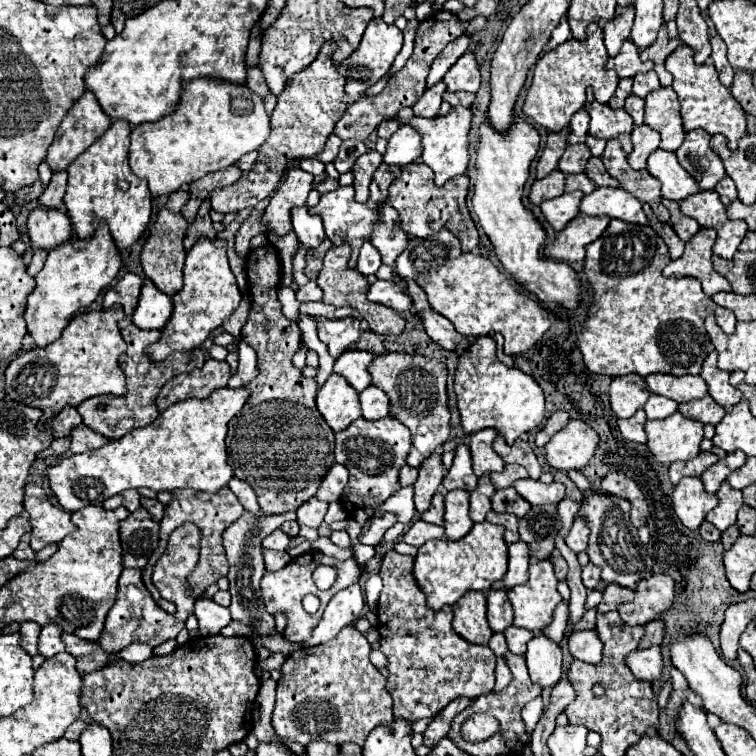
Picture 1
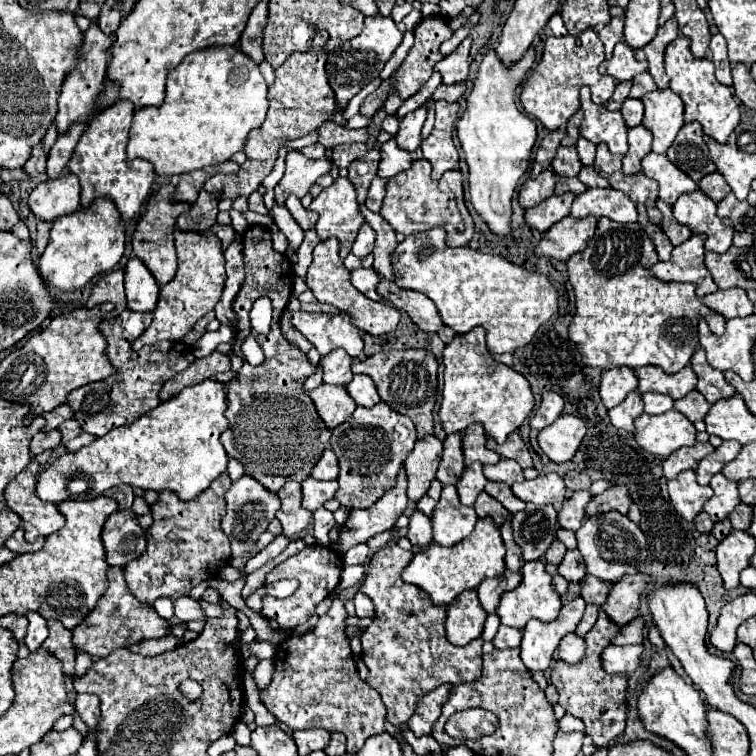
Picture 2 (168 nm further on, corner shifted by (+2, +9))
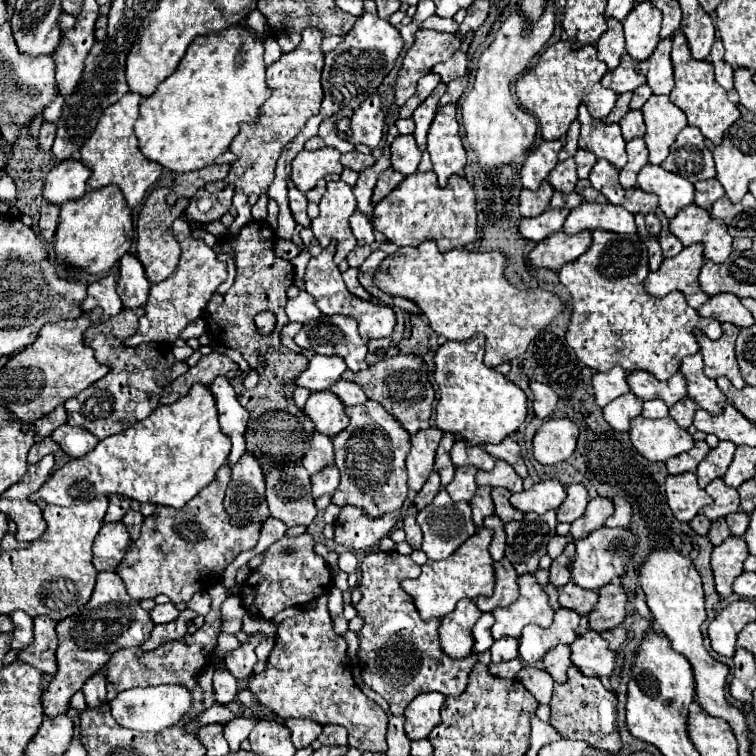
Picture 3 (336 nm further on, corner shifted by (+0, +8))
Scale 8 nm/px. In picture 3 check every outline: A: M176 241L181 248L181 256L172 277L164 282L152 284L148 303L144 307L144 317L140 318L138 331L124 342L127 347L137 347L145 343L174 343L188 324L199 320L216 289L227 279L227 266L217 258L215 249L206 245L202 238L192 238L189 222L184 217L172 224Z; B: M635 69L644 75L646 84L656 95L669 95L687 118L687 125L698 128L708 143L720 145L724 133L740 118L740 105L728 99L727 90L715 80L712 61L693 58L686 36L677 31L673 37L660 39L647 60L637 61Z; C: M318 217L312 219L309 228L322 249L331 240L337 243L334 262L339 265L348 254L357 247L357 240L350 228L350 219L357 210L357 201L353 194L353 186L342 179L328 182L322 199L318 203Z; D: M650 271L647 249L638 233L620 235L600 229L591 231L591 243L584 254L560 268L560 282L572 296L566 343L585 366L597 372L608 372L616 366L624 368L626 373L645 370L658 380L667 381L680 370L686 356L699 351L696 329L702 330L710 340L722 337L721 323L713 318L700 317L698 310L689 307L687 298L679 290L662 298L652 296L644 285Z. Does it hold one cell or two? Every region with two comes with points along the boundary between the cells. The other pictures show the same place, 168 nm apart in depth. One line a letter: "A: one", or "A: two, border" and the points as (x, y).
A: one
B: two, border (672, 37), (670, 60), (674, 85), (669, 95)
C: one
D: one

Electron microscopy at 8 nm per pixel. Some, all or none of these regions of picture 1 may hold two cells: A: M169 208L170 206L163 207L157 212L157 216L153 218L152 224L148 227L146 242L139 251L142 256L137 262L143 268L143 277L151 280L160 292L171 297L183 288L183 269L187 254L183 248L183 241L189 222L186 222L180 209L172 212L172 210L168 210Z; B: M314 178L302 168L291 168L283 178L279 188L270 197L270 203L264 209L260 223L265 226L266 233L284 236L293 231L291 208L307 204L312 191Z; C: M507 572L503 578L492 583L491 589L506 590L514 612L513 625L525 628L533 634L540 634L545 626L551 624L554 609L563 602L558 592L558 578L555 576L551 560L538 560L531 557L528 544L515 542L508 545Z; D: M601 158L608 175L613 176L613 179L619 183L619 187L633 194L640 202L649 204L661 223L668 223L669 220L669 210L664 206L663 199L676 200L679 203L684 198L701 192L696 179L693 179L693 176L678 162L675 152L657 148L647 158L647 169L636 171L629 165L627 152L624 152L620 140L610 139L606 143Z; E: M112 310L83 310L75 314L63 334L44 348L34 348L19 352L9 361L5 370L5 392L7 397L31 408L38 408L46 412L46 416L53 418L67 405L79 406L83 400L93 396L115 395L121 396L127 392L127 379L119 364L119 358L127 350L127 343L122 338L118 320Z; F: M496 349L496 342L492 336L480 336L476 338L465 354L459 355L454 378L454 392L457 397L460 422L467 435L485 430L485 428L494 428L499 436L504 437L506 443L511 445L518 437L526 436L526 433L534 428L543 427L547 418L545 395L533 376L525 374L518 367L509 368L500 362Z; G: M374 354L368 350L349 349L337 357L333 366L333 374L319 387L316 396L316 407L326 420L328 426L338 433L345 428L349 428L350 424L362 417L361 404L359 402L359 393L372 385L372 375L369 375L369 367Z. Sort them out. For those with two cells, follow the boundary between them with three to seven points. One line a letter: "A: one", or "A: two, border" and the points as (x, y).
A: one
B: one
C: two, border (531, 557), (528, 560), (527, 580), (524, 583), (511, 587), (507, 591)
D: two, border (647, 168), (659, 181), (660, 193), (663, 198)
E: one
F: one
G: two, border (333, 373), (340, 374), (359, 392)

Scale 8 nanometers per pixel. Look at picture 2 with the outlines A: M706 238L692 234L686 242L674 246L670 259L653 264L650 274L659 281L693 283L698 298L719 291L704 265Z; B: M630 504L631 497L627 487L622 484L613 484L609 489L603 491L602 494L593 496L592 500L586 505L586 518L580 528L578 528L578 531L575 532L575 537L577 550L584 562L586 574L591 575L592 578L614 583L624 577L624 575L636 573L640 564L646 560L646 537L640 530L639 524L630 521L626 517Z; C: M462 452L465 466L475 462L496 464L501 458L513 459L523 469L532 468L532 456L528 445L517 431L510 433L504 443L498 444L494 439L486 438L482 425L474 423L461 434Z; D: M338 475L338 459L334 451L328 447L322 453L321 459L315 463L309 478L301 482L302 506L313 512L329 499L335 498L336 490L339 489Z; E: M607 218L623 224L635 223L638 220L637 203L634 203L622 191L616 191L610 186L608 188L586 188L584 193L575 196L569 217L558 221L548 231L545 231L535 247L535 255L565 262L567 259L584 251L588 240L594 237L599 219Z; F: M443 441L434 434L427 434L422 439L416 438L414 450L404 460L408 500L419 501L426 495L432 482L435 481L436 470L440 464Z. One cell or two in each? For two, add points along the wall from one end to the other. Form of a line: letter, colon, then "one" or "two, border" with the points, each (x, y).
A: one
B: two, border (625, 515), (612, 510), (586, 518)
C: two, border (487, 438), (485, 445), (500, 458)
D: two, border (310, 476), (320, 480), (337, 480)
E: two, border (569, 216), (583, 218), (591, 215), (598, 219)
F: one

